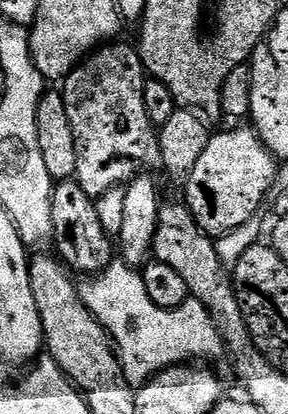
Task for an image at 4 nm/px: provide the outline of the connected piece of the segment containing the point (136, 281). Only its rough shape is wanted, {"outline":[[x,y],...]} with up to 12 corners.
{"outline":[[115,258],[80,291],[122,373],[223,355],[199,300],[161,308],[141,271]]}

